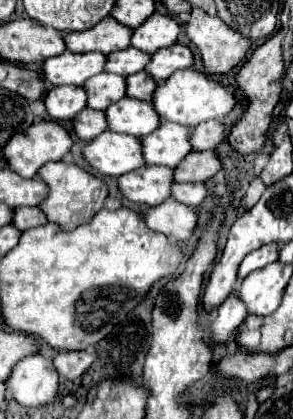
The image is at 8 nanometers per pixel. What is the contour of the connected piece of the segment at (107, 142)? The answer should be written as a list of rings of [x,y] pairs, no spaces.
[[[103,131],[99,137],[89,141],[83,157],[99,175],[109,177],[119,177],[147,165],[141,155],[141,139],[113,131]]]

